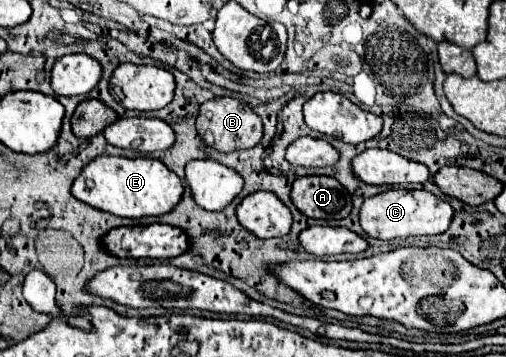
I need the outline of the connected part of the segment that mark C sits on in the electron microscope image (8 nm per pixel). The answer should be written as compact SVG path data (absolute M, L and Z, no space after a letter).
M390 189L364 199L358 219L368 237L374 237L374 239L402 237L404 239L410 235L440 235L448 229L452 215L454 215L454 209L426 189Z

